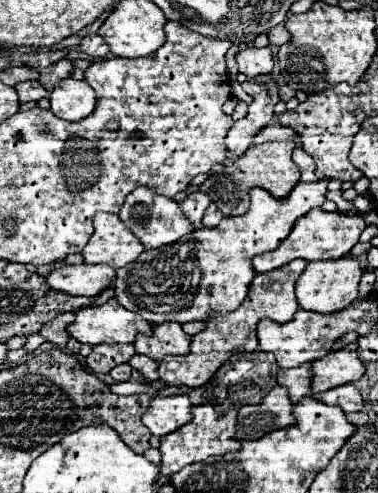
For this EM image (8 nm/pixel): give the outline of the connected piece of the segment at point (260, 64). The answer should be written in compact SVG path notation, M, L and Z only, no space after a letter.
M247 48L237 54L239 72L247 78L255 78L259 74L269 74L273 70L273 54L271 48Z

